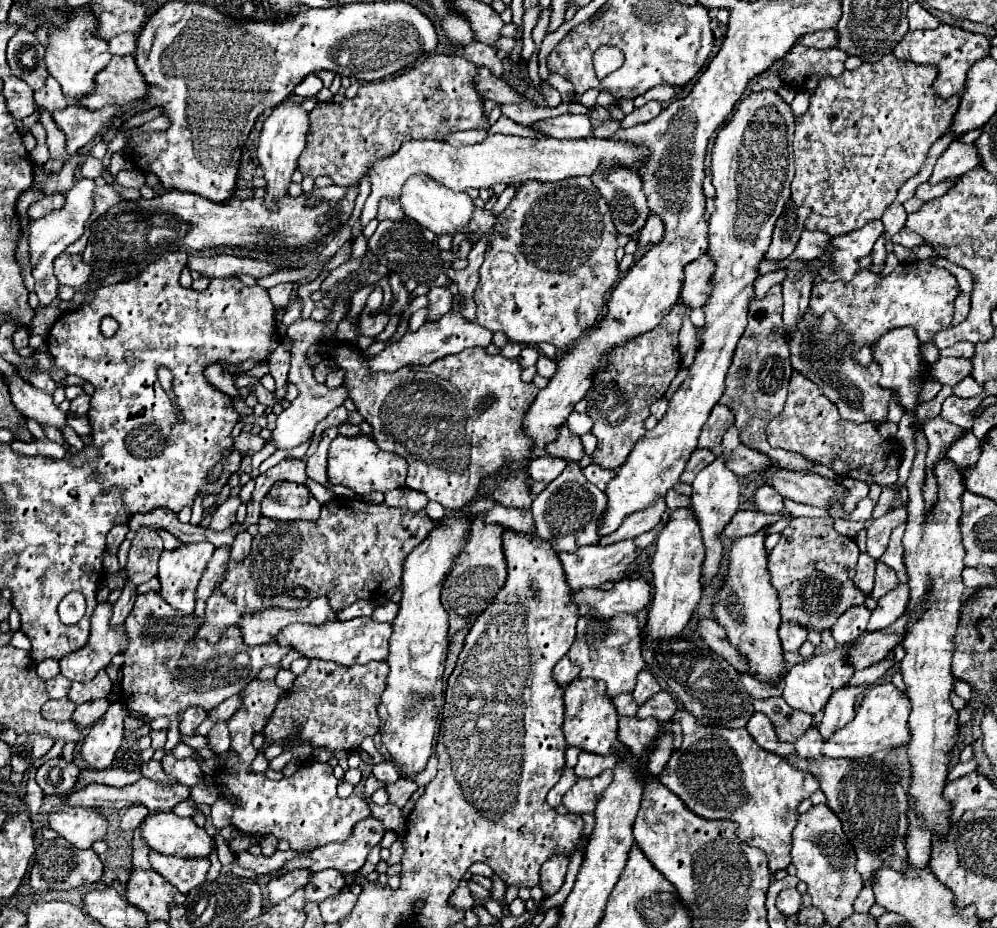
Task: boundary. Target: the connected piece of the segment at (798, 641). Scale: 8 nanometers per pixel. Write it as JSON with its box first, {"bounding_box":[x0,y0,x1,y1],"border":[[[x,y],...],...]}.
{"bounding_box":[778,620,808,652],"border":[[[782,620],[778,636],[780,636],[780,642],[782,642],[784,650],[796,652],[804,644],[804,640],[808,636],[808,628],[804,628],[804,626],[796,624],[796,622],[790,622],[790,620]]]}

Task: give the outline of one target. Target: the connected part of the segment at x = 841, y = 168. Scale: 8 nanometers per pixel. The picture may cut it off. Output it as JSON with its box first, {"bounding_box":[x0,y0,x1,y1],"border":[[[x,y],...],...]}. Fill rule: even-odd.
{"bounding_box":[792,54,960,236],"border":[[[886,54],[882,60],[864,62],[852,72],[844,70],[840,76],[820,78],[808,110],[796,120],[794,132],[796,176],[792,180],[792,202],[812,210],[804,222],[806,230],[840,236],[882,218],[898,188],[920,170],[928,148],[948,130],[958,110],[960,96],[944,100],[932,90],[936,76],[938,70],[934,66],[920,66]]]}

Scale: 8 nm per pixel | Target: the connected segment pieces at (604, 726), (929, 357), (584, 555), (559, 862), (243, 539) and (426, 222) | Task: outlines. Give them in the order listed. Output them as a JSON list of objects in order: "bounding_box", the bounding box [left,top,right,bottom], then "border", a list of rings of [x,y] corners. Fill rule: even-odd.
[{"bounding_box":[564,678,628,756],"border":[[[576,678],[566,686],[564,694],[566,702],[566,716],[564,716],[564,736],[568,746],[576,746],[586,752],[594,754],[618,754],[628,756],[628,750],[620,744],[616,736],[618,728],[618,714],[612,704],[612,700],[606,696],[604,680],[592,680],[592,678]]]},{"bounding_box":[920,342,940,363],"border":[[[928,342],[928,344],[920,344],[920,351],[923,359],[927,363],[934,363],[940,357],[940,351],[936,346],[934,346],[934,342]]]},{"bounding_box":[560,540,648,592],"border":[[[620,540],[610,546],[600,546],[600,544],[584,546],[584,548],[578,548],[576,552],[562,552],[560,560],[562,560],[566,580],[572,588],[572,592],[582,590],[582,588],[596,588],[606,580],[618,582],[620,578],[624,578],[628,574],[648,572],[648,550],[636,548],[634,540]],[[630,566],[634,566],[634,570],[630,570]]]},{"bounding_box":[540,856,568,898],"border":[[[552,856],[552,860],[548,860],[542,866],[542,870],[540,870],[540,888],[544,892],[544,898],[556,894],[562,888],[566,868],[568,868],[568,858],[566,856]]]},{"bounding_box":[232,532,252,562],"border":[[[240,532],[236,538],[234,538],[234,544],[232,544],[232,560],[240,562],[244,560],[248,554],[250,554],[250,546],[252,546],[252,536],[248,532]]]},{"bounding_box":[400,176,474,236],"border":[[[410,176],[404,182],[402,194],[400,194],[400,206],[406,216],[416,220],[422,228],[432,230],[436,236],[440,234],[450,234],[454,236],[456,230],[464,228],[472,216],[474,210],[474,200],[468,194],[456,194],[444,184],[428,178],[428,176]]]}]

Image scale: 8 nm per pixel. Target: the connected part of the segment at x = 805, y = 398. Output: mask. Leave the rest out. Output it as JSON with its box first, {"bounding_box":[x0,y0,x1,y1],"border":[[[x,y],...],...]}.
{"bounding_box":[766,372,908,508],"border":[[[794,372],[790,378],[784,410],[768,424],[766,438],[773,448],[796,453],[812,452],[813,462],[834,468],[834,472],[842,478],[856,478],[866,482],[868,486],[878,484],[882,488],[886,486],[892,488],[896,492],[896,500],[890,508],[906,506],[908,502],[906,488],[896,486],[898,466],[900,466],[897,463],[901,463],[903,454],[902,450],[898,450],[901,446],[897,443],[889,443],[892,442],[890,439],[882,438],[872,422],[854,424],[854,422],[840,420],[836,406],[832,406],[822,396],[816,384],[812,384],[810,380],[804,380],[804,376],[800,376],[798,372]]]}

